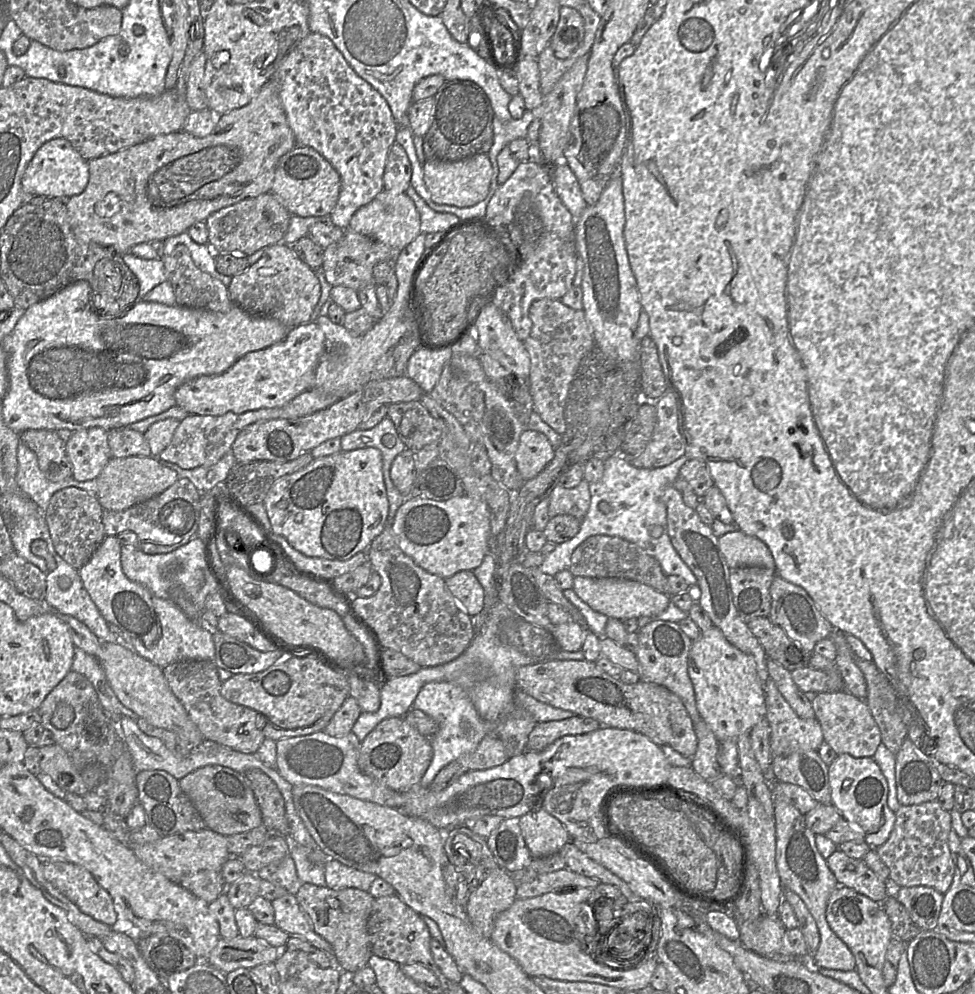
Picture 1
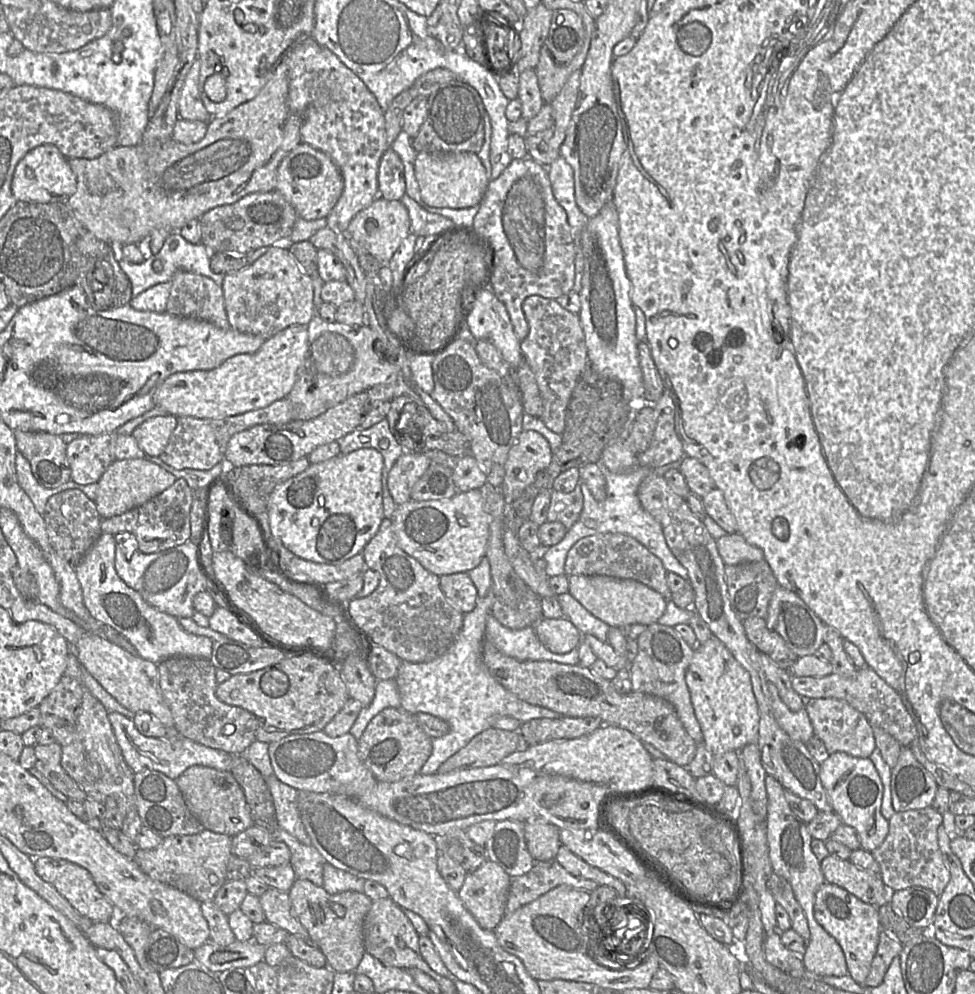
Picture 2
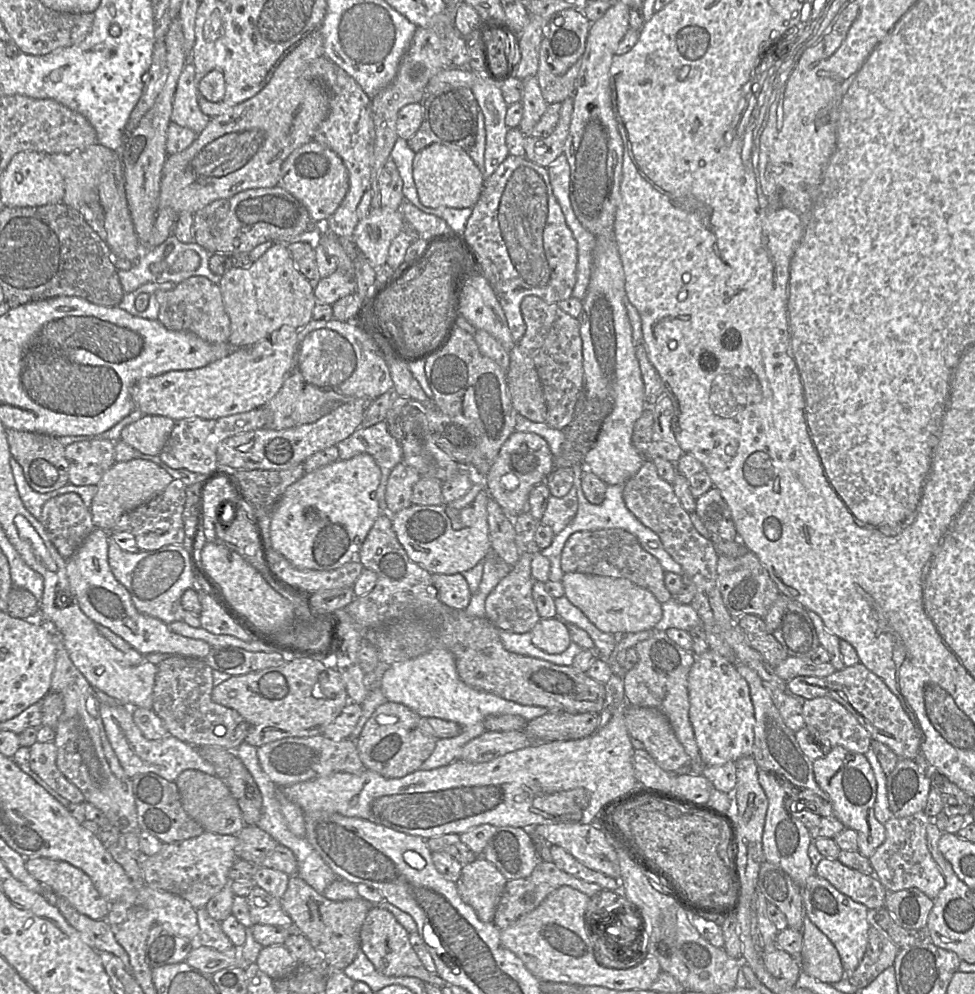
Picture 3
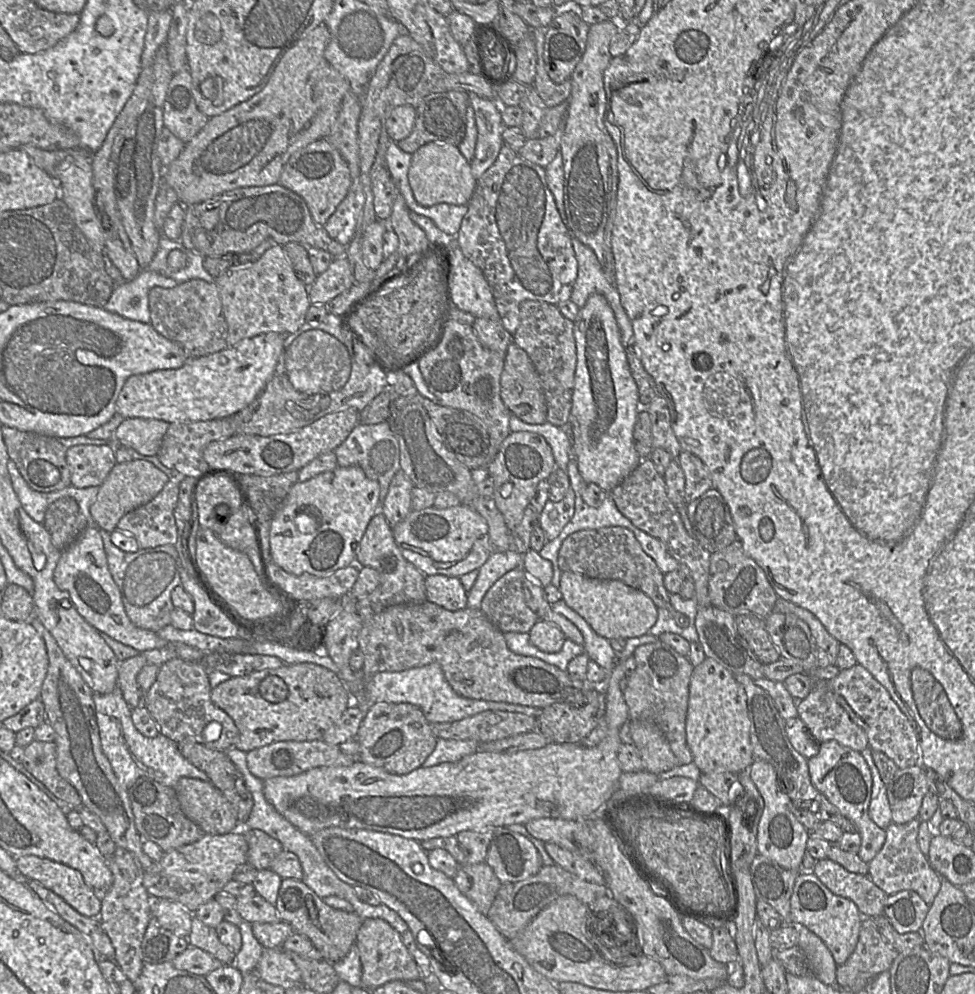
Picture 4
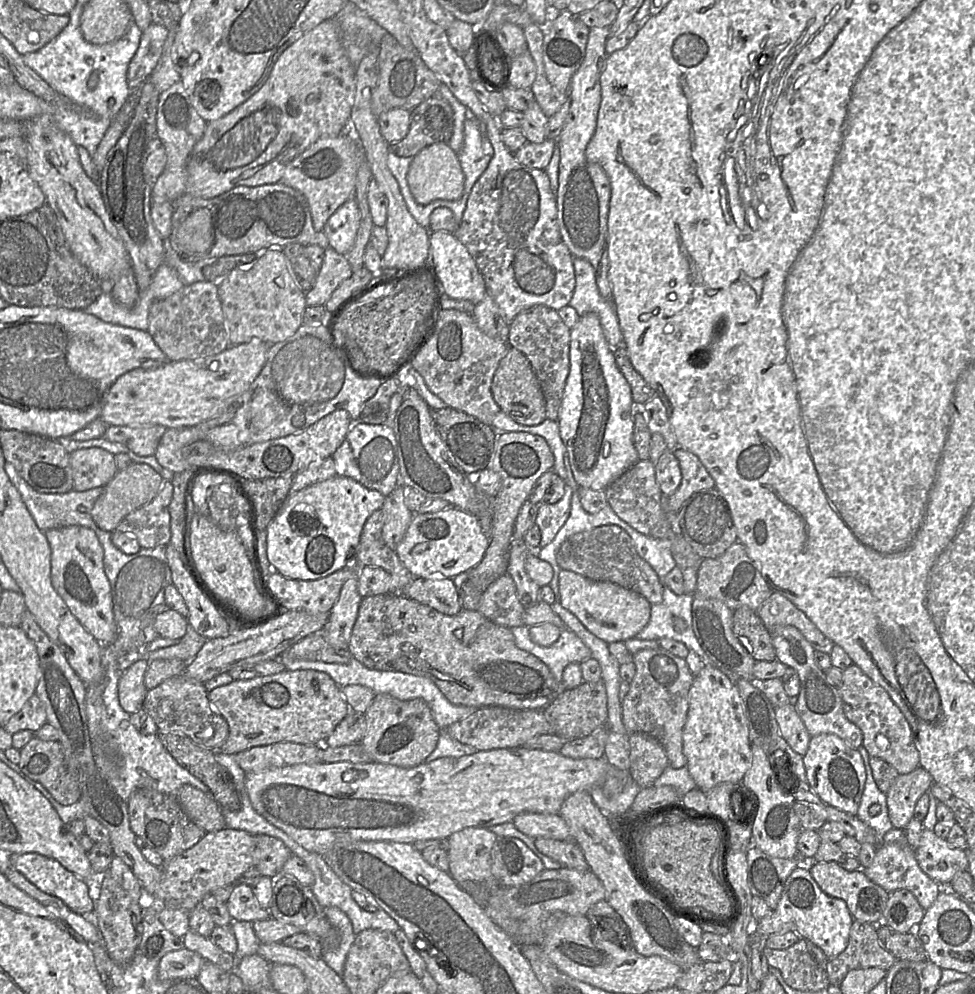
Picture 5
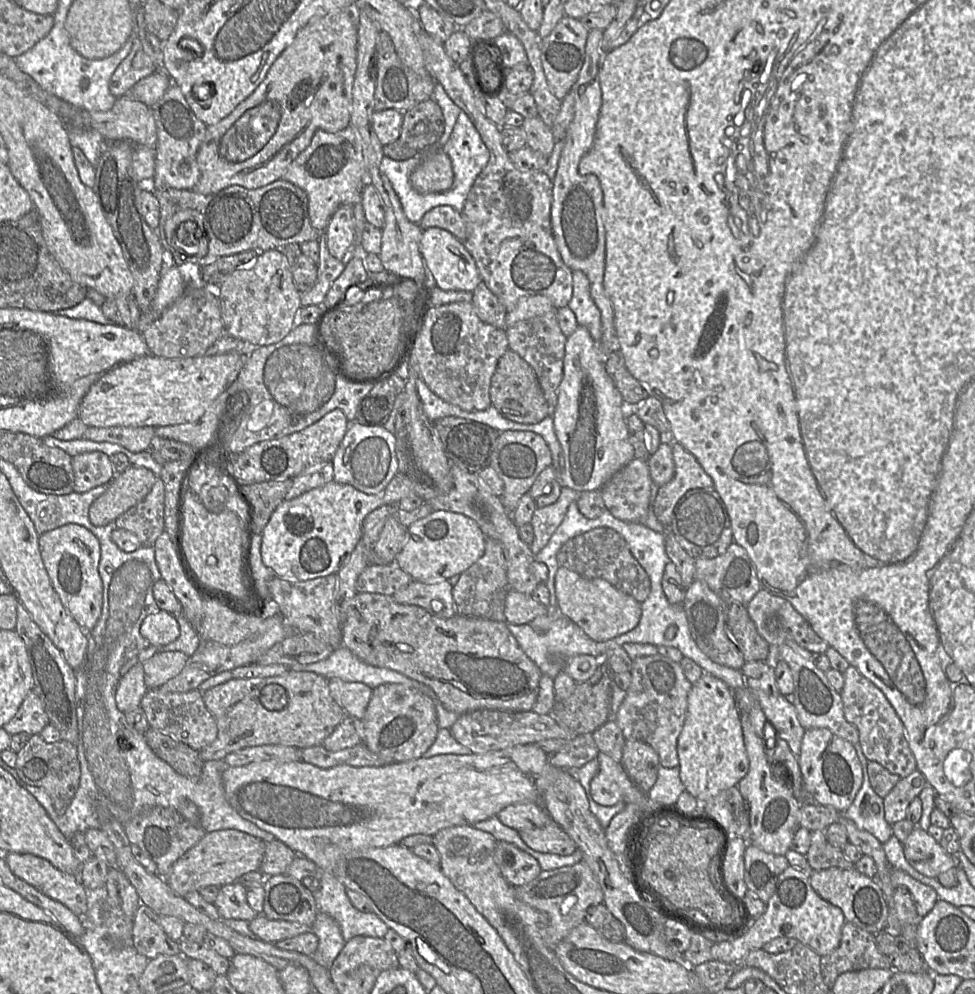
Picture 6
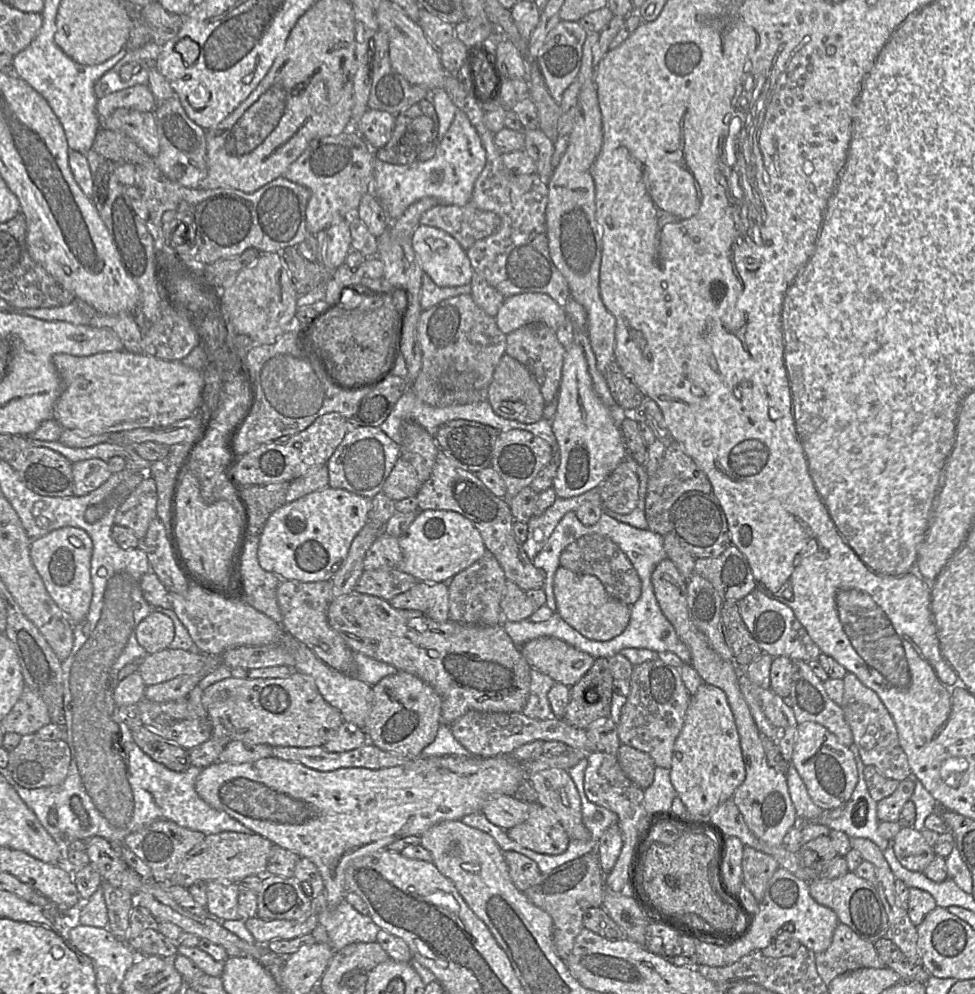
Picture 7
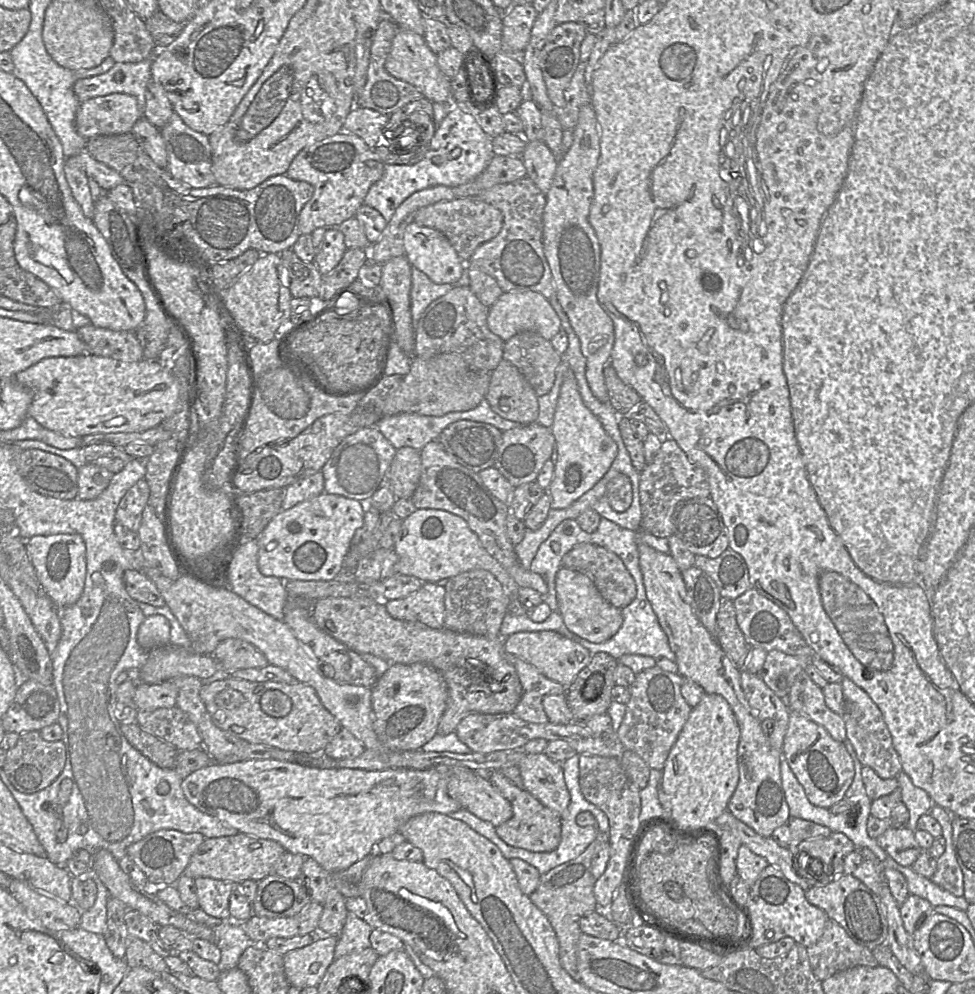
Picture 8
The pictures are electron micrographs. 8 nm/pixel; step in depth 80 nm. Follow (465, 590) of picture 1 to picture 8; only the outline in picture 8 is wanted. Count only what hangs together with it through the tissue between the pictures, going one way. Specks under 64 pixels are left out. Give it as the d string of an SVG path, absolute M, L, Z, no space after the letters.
M424 582L415 592L384 601L388 614L398 620L422 623L433 629L444 626L445 587L443 583Z

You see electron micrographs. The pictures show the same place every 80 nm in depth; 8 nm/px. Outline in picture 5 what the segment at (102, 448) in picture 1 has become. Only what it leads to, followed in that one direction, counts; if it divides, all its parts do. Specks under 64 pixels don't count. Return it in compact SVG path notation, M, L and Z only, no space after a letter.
M99 447L78 449L69 456L76 491L105 487L118 471L115 455Z

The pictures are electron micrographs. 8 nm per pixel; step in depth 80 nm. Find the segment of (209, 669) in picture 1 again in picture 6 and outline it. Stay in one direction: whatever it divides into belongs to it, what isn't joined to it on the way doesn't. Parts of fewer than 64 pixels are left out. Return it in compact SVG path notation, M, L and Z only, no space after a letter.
M149 689L141 700L140 708L144 710L150 728L161 731L195 750L200 751L217 737L216 720L204 703L203 693L198 689L187 692Z

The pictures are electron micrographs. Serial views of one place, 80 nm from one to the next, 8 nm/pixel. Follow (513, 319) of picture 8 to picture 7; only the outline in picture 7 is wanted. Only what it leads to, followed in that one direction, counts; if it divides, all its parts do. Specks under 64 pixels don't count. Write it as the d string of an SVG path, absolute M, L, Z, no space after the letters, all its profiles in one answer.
M528 292L505 298L495 321L498 328L508 335L531 322L542 322L556 331L566 317L564 308L548 294Z

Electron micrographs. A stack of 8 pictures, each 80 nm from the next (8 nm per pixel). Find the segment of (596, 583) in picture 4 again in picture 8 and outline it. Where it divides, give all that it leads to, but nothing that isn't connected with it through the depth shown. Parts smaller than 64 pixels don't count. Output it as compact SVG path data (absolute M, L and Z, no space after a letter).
M561 567L556 574L557 611L569 631L592 642L601 643L614 636L623 623L621 609L608 603L593 581L580 572Z

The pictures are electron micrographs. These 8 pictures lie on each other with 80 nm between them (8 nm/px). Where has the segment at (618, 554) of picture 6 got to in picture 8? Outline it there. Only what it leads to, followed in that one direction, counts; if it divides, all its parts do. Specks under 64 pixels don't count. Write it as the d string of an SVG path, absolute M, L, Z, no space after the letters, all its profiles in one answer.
M590 543L578 544L563 556L561 564L562 567L588 576L595 584L601 596L614 607L619 609L624 608L636 596L635 580L625 567L623 561L616 554L604 547Z

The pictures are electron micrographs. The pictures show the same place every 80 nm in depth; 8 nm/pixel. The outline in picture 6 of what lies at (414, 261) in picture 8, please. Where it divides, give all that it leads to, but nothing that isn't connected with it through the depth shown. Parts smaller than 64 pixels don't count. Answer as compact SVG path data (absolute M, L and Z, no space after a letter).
M438 227L423 230L420 252L427 267L425 284L429 288L437 285L445 291L462 290L473 293L477 285L482 281L472 255L466 250L463 243L447 230Z

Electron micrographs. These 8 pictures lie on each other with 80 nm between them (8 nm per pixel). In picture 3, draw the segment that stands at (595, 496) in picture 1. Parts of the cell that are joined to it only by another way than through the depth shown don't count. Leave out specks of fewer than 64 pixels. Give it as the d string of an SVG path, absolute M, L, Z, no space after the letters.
M623 484L607 485L604 501L599 505L595 505L586 499L582 486L579 488L579 491L577 491L578 510L575 517L560 533L554 536L550 546L540 550L540 553L550 561L549 580L562 580L564 572L561 569L561 554L566 541L573 533L611 528L620 528L633 534L638 539L642 548L657 558L665 572L673 572L680 576L684 574L682 567L664 549L660 537L642 524L626 507L623 499L623 489Z

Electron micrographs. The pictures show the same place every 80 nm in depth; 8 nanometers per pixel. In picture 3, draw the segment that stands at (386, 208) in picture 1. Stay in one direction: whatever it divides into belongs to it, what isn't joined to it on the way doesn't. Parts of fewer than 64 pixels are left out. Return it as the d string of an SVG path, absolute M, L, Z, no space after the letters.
M371 208L355 227L352 239L369 264L379 268L386 263L390 244L405 223L401 209Z

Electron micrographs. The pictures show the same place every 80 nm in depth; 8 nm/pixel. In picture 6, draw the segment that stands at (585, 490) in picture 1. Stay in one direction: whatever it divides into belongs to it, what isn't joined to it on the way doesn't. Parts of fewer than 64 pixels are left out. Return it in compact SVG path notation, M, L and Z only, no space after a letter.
M562 487L561 494L555 503L535 510L530 522L534 530L534 540L529 546L534 555L546 546L565 518L569 505L577 501L581 493Z

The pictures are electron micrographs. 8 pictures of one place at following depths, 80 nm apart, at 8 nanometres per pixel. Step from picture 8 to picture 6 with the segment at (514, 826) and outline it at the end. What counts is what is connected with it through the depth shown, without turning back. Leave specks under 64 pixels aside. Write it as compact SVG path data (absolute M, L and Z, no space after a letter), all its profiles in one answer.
M553 820L543 827L518 831L521 839L533 850L568 856L578 848L568 834Z

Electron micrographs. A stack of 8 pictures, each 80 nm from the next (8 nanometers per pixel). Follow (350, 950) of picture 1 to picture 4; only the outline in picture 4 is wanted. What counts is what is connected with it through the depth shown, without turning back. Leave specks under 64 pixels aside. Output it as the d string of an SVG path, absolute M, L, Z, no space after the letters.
M293 878L282 879L274 905L280 920L291 925L295 932L307 937L331 965L349 953L363 923L357 913L328 906L302 880Z

